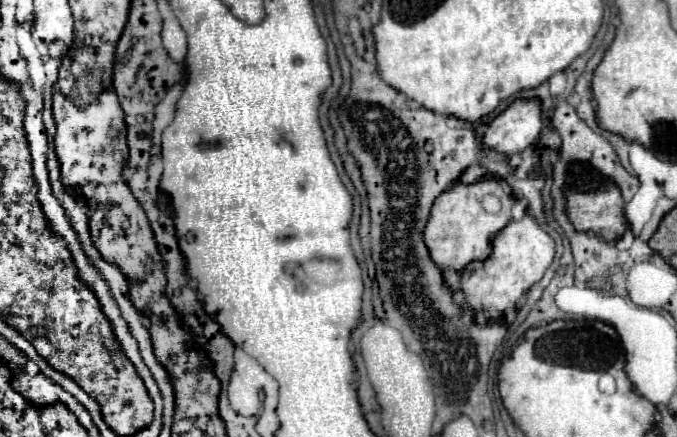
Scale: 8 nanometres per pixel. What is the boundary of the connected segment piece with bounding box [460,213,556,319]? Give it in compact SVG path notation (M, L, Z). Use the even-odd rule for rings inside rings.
M526 213L522 219L510 221L502 231L498 231L488 259L472 261L466 265L460 291L464 293L464 299L474 313L484 311L488 319L496 319L506 309L514 307L526 289L542 279L554 259L554 253L554 239L538 225L532 215Z

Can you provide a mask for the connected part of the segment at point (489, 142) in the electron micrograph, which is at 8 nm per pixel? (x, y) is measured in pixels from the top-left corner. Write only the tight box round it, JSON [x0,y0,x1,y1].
[482,99,542,155]

